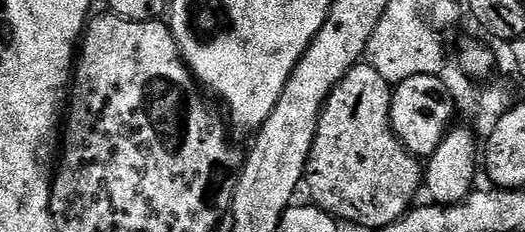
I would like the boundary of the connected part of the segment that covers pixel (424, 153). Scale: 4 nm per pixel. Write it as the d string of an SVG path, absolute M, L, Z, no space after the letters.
M414 75L396 84L391 94L391 130L397 139L417 159L430 157L431 152L443 141L443 136L452 128L457 106L438 76Z

